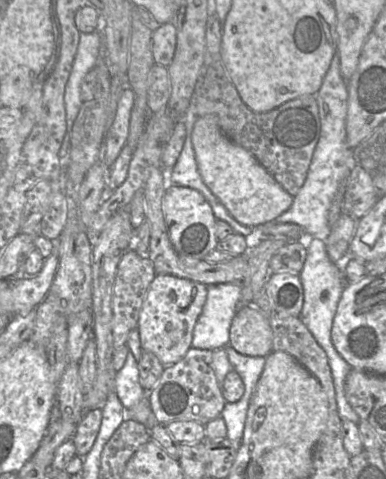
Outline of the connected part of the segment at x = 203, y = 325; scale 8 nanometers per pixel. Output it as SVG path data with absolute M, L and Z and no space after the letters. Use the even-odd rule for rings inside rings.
M234 283L207 285L207 298L193 329L191 347L217 350L229 345L232 319L240 306L242 287Z

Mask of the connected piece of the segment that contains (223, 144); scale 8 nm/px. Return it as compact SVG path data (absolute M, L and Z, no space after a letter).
M215 115L198 117L191 138L203 182L239 223L244 226L263 225L272 222L290 208L293 196L282 188L250 152L222 133Z

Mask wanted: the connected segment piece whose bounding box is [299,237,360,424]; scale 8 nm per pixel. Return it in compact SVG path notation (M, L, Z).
M309 237L306 241L306 246L306 259L303 268L299 273L304 293L303 307L299 317L327 355L332 373L339 415L342 420L349 420L358 424L360 418L347 401L345 395L346 377L352 368L338 353L331 340L333 320L343 289L347 284L343 266L342 264L336 264L330 260L323 237Z

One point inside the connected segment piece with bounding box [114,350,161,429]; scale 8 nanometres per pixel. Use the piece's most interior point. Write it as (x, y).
(134, 398)

